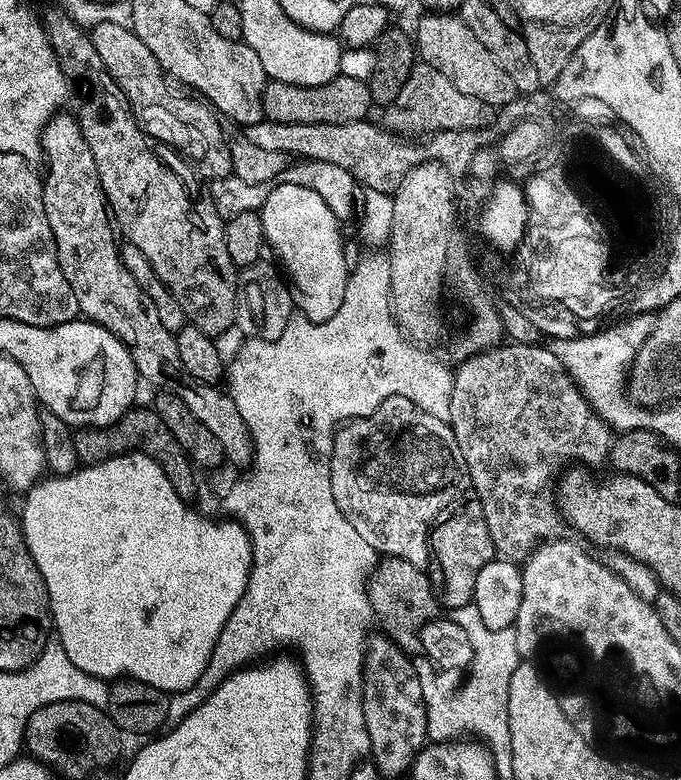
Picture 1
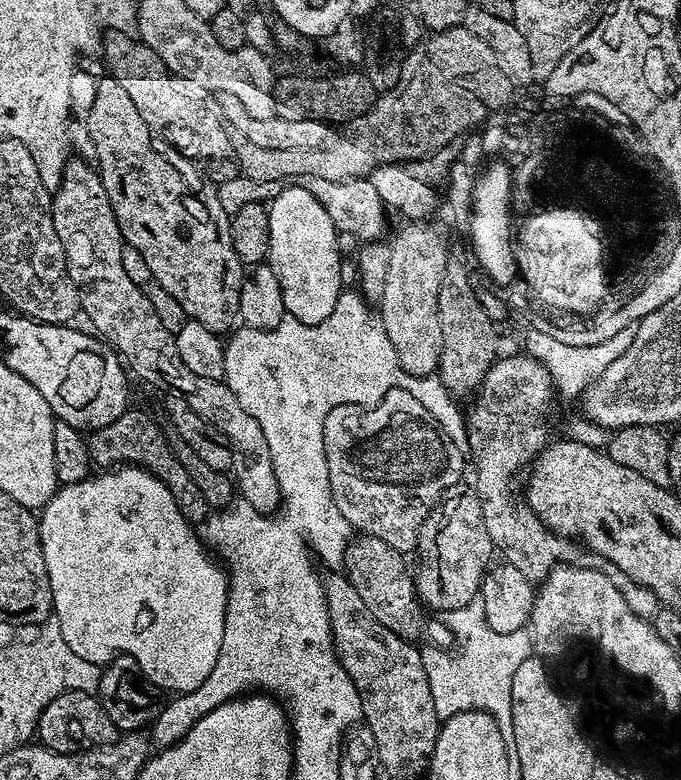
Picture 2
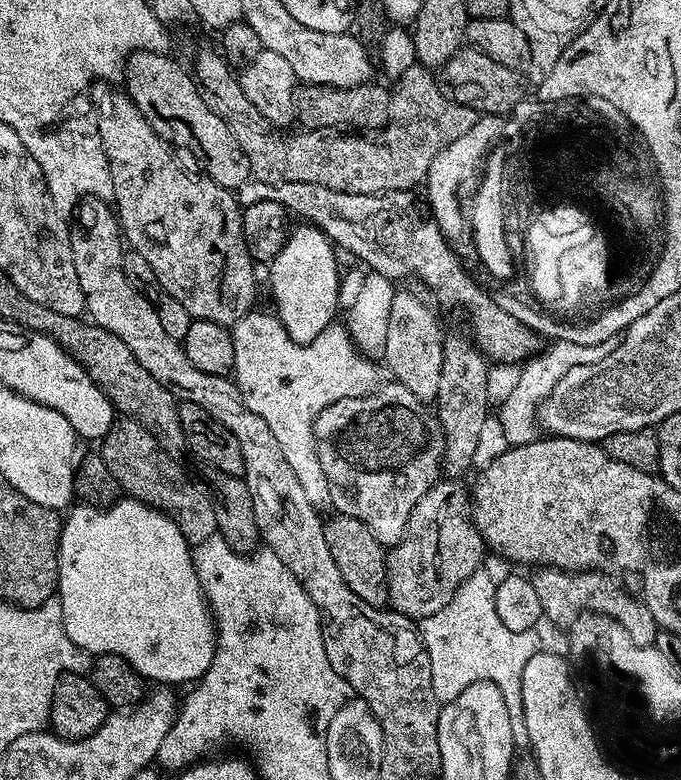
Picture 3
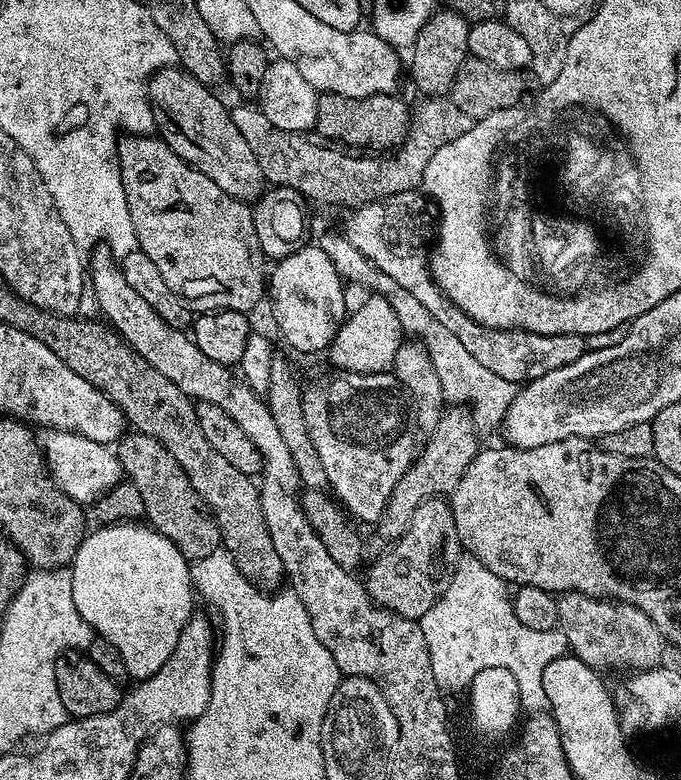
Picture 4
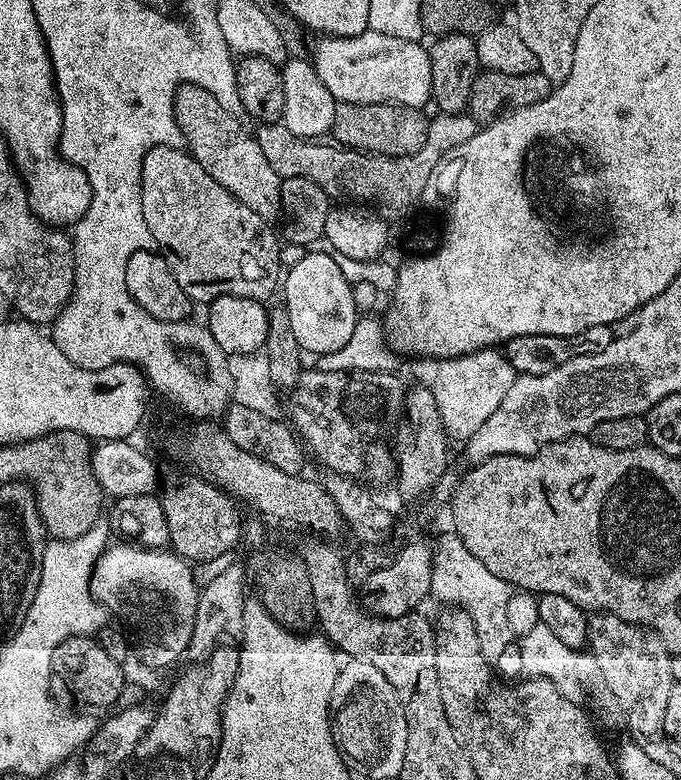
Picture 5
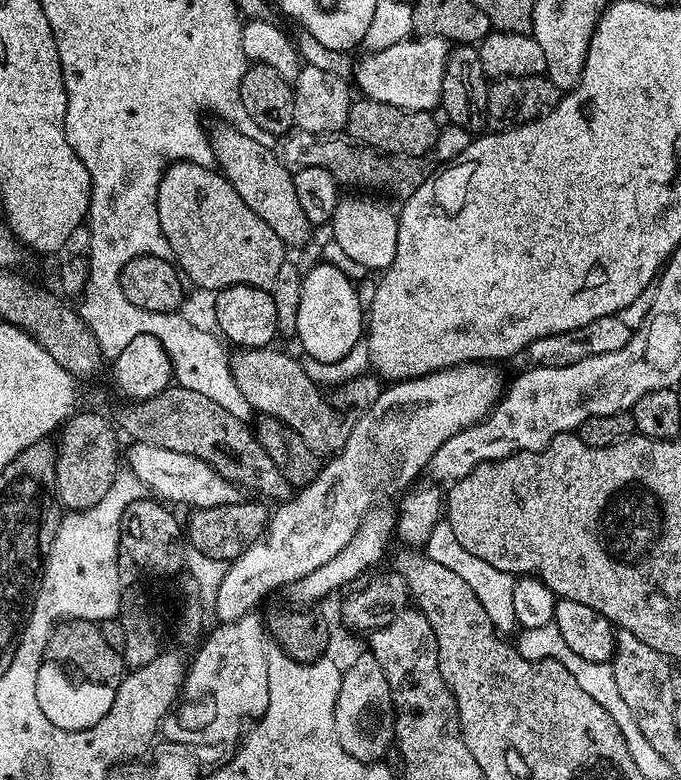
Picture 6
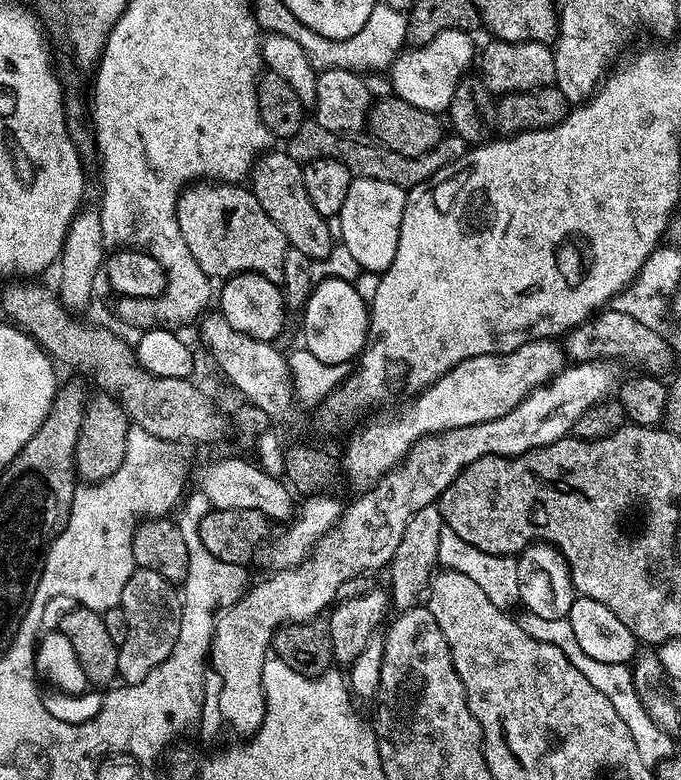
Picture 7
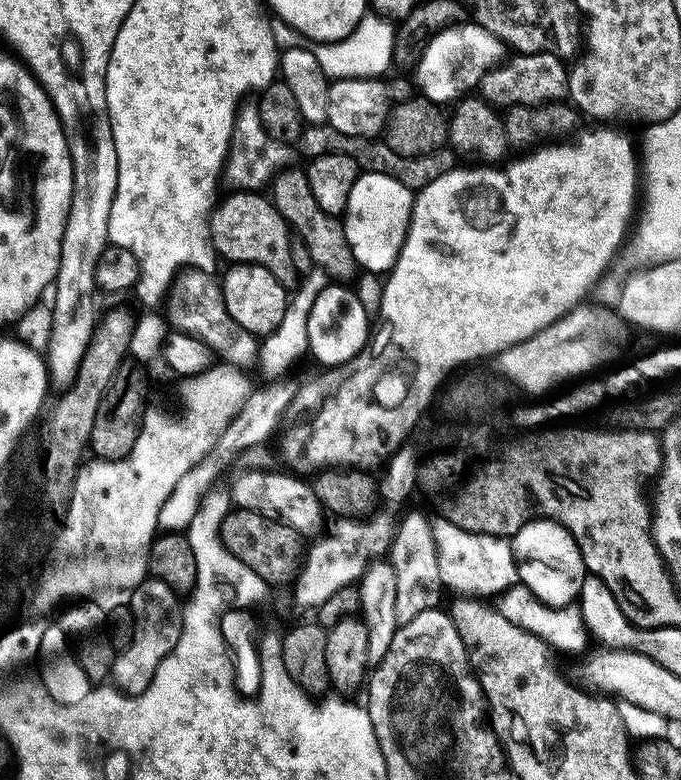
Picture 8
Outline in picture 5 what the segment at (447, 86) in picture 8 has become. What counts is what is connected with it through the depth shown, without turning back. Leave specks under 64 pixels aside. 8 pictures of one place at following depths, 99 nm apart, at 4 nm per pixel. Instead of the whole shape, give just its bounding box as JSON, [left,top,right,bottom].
[310,30,432,109]

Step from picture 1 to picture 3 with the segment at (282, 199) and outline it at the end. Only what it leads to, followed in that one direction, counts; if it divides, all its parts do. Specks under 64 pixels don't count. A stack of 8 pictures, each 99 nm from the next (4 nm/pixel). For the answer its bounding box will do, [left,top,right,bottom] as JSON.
[270,222,340,344]

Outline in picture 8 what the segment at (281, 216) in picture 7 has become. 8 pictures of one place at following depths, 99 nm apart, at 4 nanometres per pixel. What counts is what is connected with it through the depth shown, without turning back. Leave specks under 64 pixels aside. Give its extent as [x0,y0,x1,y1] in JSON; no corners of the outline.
[270,169,358,282]

